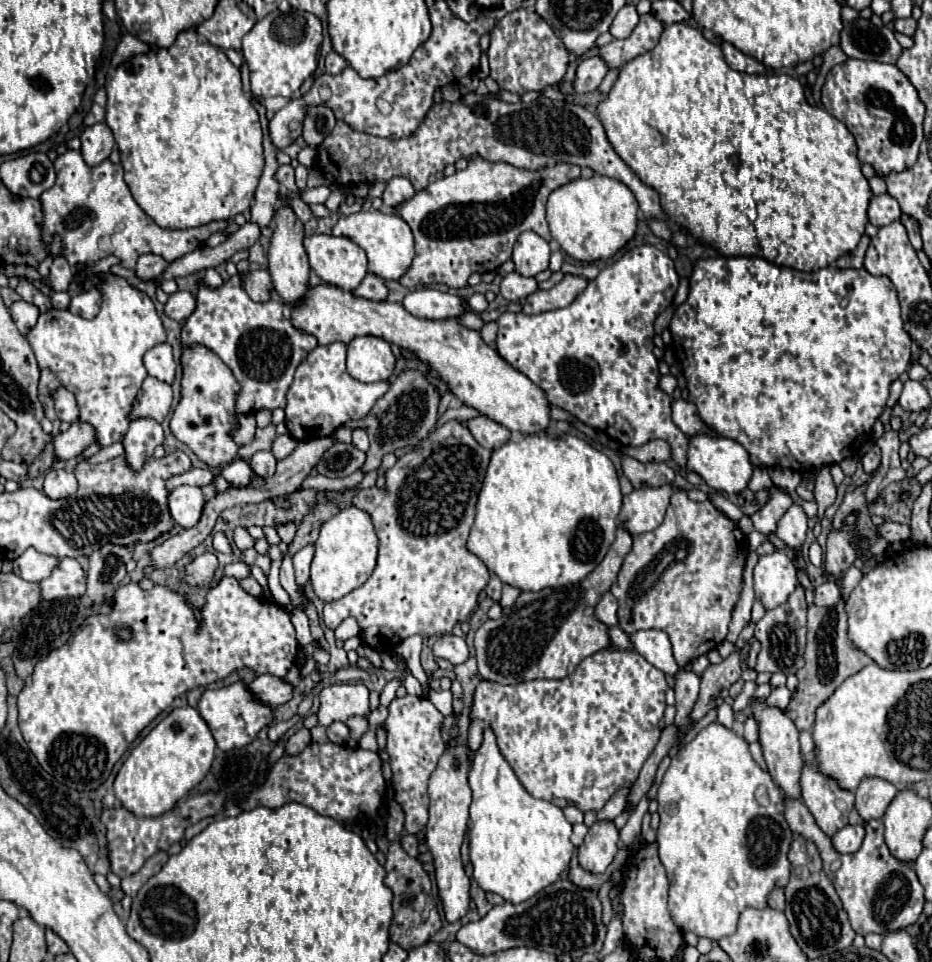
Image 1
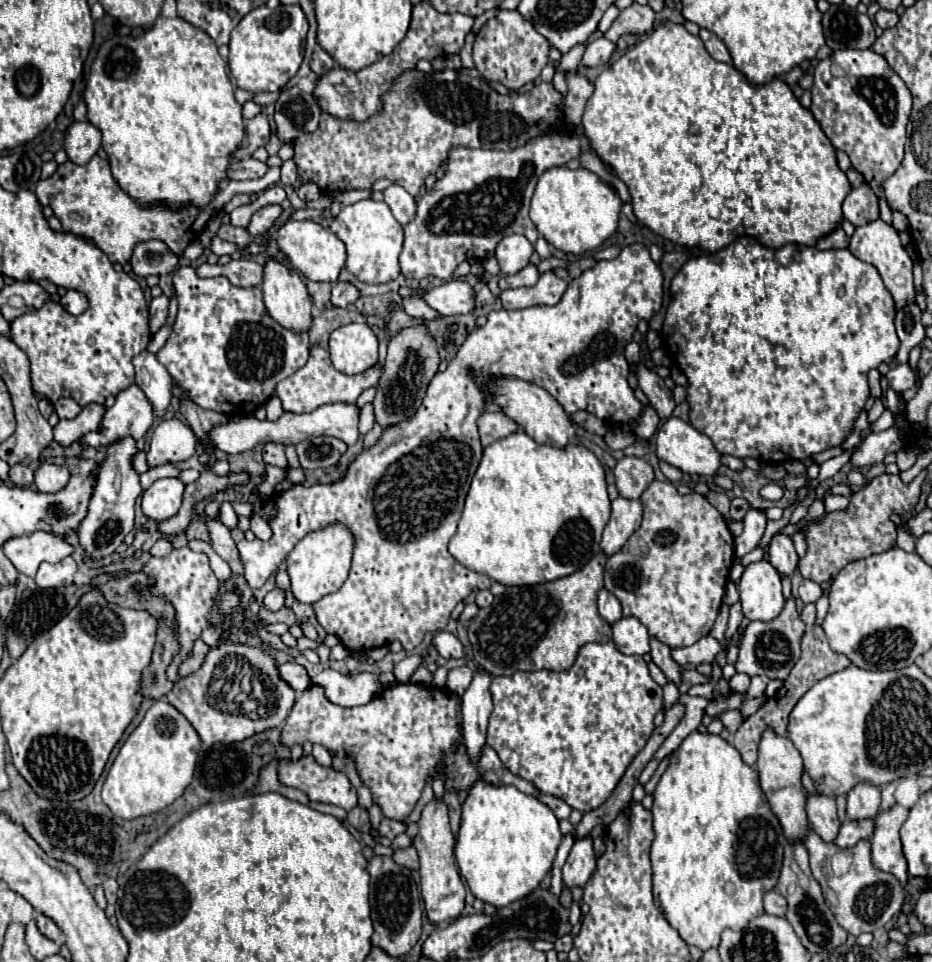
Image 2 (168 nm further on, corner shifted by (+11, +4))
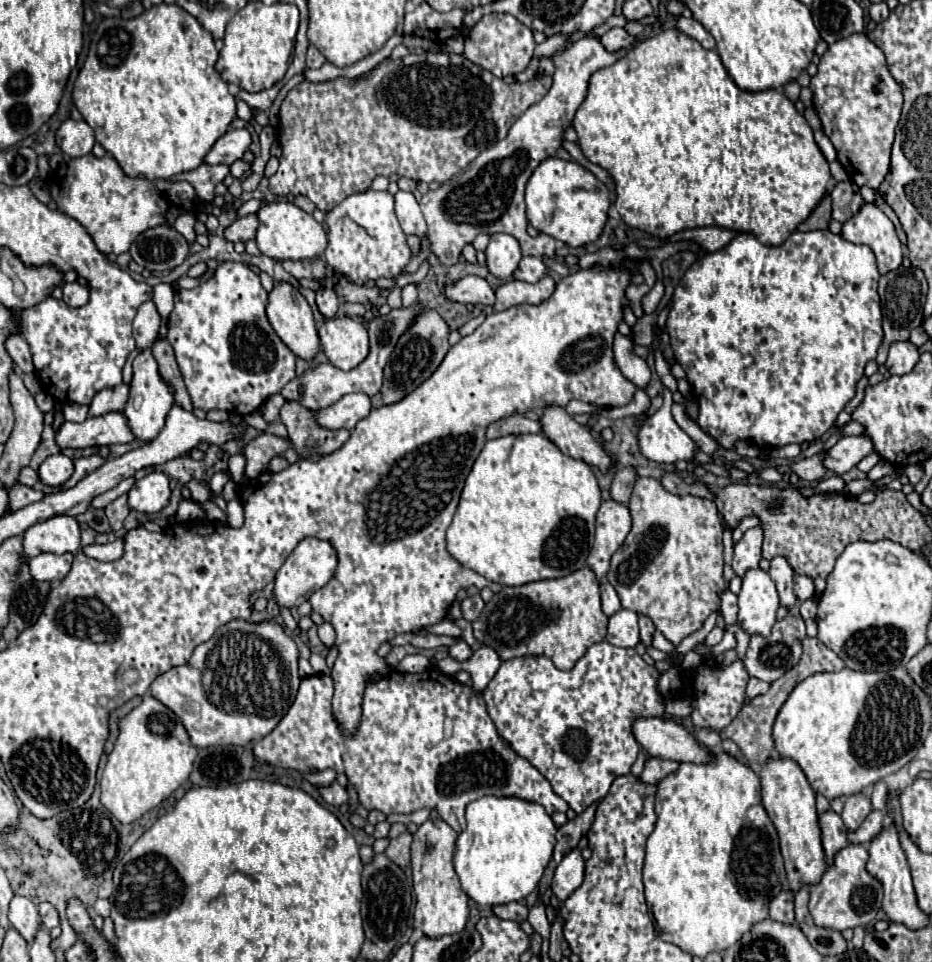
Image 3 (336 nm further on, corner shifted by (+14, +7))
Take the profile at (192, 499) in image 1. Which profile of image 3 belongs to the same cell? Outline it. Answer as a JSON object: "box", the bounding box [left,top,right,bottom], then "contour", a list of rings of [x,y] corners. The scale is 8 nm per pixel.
{"box":[129,473,171,513],"contour":[[[149,473],[143,479],[137,479],[129,491],[129,507],[141,513],[157,513],[169,505],[171,487],[165,473]]]}

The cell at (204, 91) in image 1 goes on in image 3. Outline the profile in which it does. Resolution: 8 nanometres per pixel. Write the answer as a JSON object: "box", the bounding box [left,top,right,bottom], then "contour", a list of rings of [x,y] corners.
{"box":[73,3,235,179],"contour":[[[159,3],[153,5],[151,9],[143,11],[139,17],[135,19],[121,19],[121,17],[107,17],[97,25],[97,31],[91,39],[91,47],[89,47],[89,55],[87,61],[83,65],[83,69],[79,71],[77,77],[77,87],[73,87],[73,103],[77,103],[75,107],[79,109],[79,113],[83,115],[83,119],[93,127],[95,131],[95,139],[97,143],[103,145],[103,149],[107,153],[111,153],[115,157],[117,163],[121,163],[121,169],[125,171],[125,175],[141,175],[145,179],[171,179],[177,177],[185,171],[197,169],[199,165],[205,163],[205,155],[211,151],[213,143],[227,133],[231,121],[235,119],[235,97],[229,93],[227,83],[221,79],[221,75],[215,69],[215,63],[219,59],[219,51],[213,43],[213,37],[209,35],[209,31],[205,31],[199,21],[189,15],[185,9],[181,9],[179,5],[167,5],[167,3]]]}

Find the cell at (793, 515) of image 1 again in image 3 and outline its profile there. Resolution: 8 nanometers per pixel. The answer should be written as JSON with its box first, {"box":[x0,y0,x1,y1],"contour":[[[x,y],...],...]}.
{"box":[769,557,795,609],"contour":[[[773,557],[771,559],[771,567],[769,567],[769,575],[777,585],[779,591],[779,601],[781,605],[785,605],[787,609],[795,603],[795,595],[793,595],[793,569],[789,567],[789,561],[785,557]]]}

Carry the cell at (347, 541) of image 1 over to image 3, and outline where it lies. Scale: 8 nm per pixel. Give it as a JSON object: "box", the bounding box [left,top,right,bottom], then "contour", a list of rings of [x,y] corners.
{"box":[275,537,337,607],"contour":[[[305,537],[299,541],[299,545],[291,551],[291,555],[281,565],[277,579],[275,579],[275,597],[281,607],[299,607],[303,601],[307,601],[315,591],[325,587],[329,579],[333,579],[337,569],[337,551],[329,541],[317,539],[317,537]]]}

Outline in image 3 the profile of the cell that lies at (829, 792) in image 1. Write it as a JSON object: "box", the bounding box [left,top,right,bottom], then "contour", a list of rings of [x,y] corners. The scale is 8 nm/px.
{"box":[819,809,849,863],"contour":[[[829,809],[829,811],[825,811],[825,813],[819,813],[819,829],[821,829],[821,841],[823,841],[825,857],[827,857],[829,863],[831,863],[833,855],[835,855],[839,849],[843,849],[843,847],[849,845],[849,841],[847,841],[847,827],[843,825],[843,819],[841,819],[835,811]]]}

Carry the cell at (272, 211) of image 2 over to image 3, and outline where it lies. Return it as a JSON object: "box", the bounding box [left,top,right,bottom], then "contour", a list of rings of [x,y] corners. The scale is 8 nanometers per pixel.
{"box":[225,213,257,241],"contour":[[[251,213],[251,215],[245,215],[241,219],[237,219],[231,227],[225,229],[225,237],[229,241],[249,241],[253,239],[253,235],[257,233],[257,213]]]}

